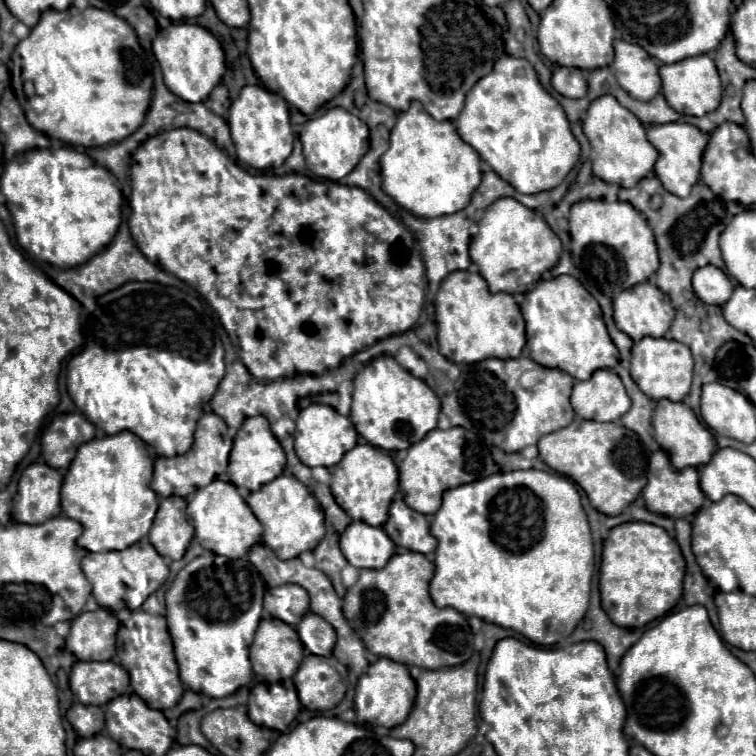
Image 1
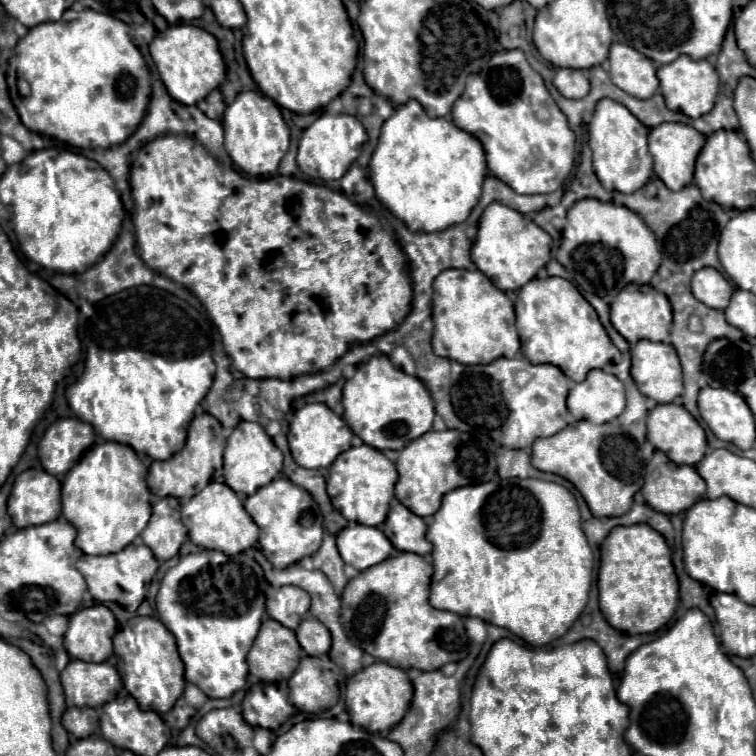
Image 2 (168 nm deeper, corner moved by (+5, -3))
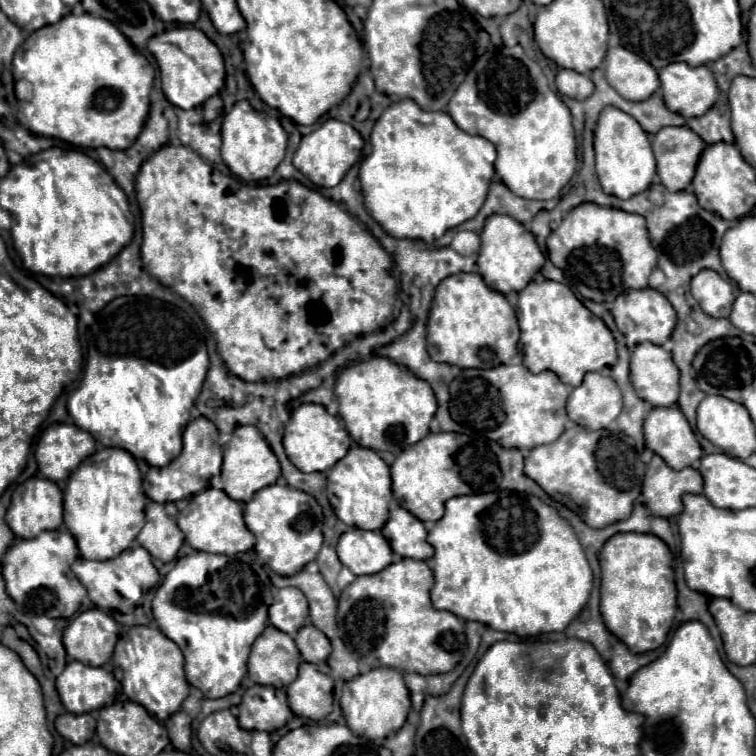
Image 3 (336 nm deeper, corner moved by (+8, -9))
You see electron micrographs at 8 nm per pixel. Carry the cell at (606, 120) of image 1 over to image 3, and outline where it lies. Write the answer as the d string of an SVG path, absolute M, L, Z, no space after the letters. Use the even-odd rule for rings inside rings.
M605 107L599 115L595 129L595 161L603 191L619 199L629 199L645 191L655 175L655 157L651 153L647 133L631 115L619 111L617 107Z

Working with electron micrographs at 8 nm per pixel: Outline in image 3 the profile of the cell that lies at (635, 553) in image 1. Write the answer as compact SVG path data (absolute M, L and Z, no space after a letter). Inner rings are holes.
M617 533L603 545L599 553L599 563L601 563L601 615L607 629L613 635L617 635L633 653L651 651L663 645L677 609L677 589L671 569L669 547L655 535Z

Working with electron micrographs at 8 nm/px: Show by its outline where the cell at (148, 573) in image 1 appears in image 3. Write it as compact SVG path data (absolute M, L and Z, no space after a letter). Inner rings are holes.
M139 545L123 551L115 559L107 559L107 561L87 561L87 559L79 557L71 565L71 571L75 571L77 579L89 591L89 599L99 609L109 609L123 614L133 613L141 597L159 583L159 573L151 563L151 555L147 555L147 551L143 551L143 547L139 547Z

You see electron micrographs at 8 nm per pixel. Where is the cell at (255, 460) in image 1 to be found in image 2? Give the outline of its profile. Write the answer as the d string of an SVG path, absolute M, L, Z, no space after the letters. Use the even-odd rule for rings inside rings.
M240 421L228 437L228 449L224 449L224 481L236 493L252 495L260 487L268 485L282 471L282 451L266 435L260 423Z

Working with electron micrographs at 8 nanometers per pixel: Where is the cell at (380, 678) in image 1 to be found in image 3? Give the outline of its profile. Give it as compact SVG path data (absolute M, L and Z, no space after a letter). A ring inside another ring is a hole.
M375 667L365 675L357 675L355 679L343 685L341 709L345 715L347 727L355 735L361 735L373 741L373 739L385 739L389 733L399 731L411 709L409 689L405 687L403 673L389 667Z

